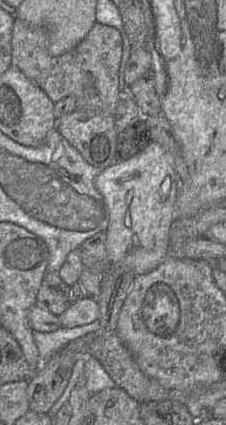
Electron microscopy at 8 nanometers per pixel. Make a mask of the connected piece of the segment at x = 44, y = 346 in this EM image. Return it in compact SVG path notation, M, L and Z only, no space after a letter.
M95 320L89 324L74 328L60 327L52 332L34 331L33 338L42 364L47 362L71 341L95 332L99 328L99 323L99 320Z

